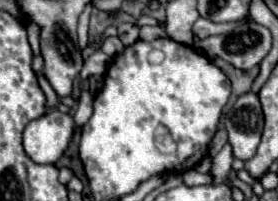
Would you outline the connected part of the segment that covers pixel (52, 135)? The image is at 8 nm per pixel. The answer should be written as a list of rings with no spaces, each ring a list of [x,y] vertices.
[[[51,109],[23,129],[23,149],[35,163],[57,163],[69,145],[73,129],[71,115]]]

